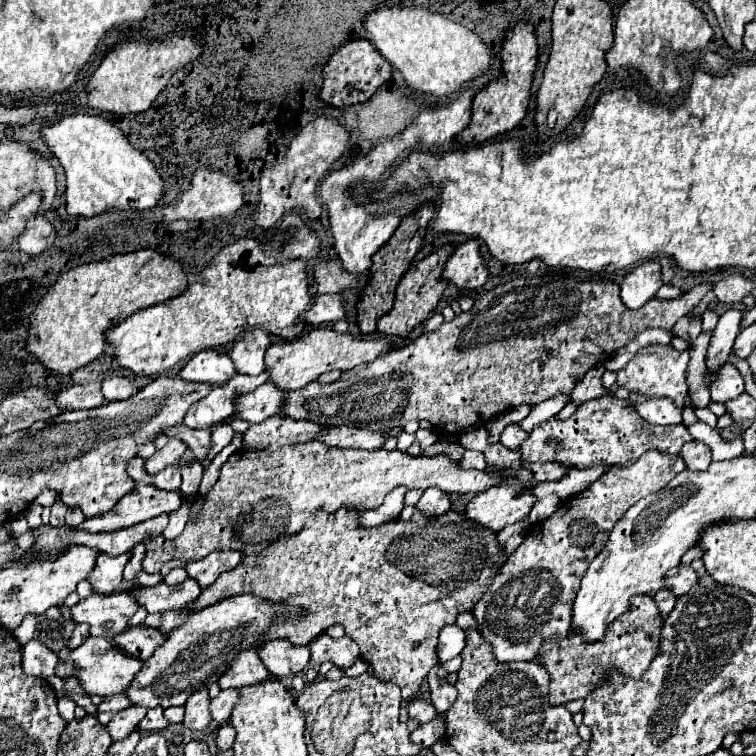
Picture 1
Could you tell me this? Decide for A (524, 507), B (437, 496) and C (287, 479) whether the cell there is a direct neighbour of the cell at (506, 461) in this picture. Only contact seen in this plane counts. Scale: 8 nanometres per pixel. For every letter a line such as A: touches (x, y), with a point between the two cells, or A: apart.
A: apart
B: apart
C: touches (503, 469)

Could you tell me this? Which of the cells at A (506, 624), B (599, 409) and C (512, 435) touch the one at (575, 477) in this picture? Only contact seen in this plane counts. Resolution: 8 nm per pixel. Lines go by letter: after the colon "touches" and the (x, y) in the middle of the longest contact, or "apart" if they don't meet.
A: touches (588, 486)
B: touches (590, 466)
C: apart

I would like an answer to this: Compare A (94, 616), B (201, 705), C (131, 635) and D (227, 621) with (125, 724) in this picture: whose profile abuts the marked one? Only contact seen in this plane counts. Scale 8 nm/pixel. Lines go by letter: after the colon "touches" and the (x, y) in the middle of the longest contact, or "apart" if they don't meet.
A: apart
B: apart
C: apart
D: touches (139, 705)

